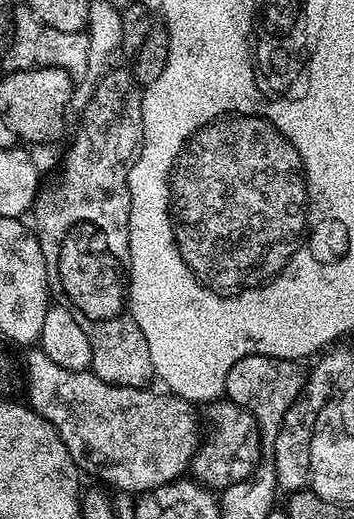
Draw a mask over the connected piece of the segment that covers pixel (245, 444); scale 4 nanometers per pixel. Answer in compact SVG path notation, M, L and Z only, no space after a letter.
M221 398L207 405L208 416L216 427L216 437L205 439L192 457L190 472L197 481L212 490L223 490L242 482L255 470L262 459L260 431L250 413L234 401Z

